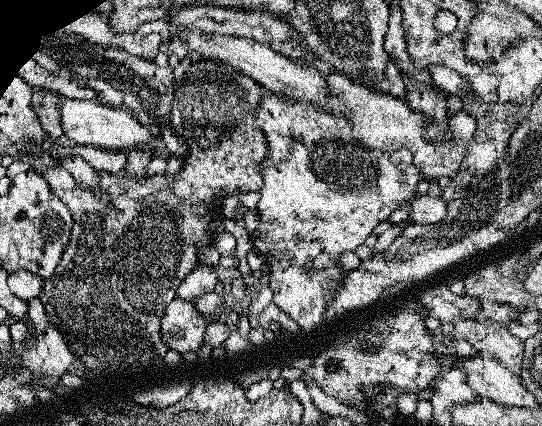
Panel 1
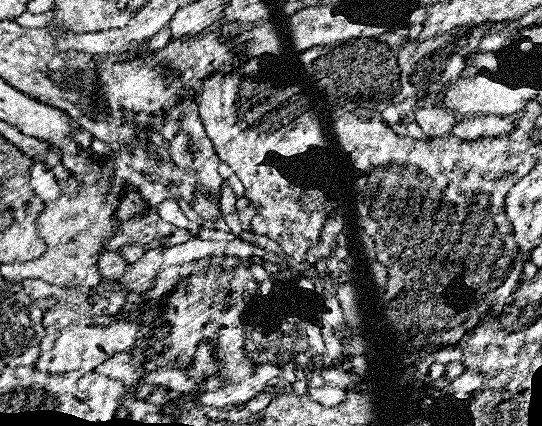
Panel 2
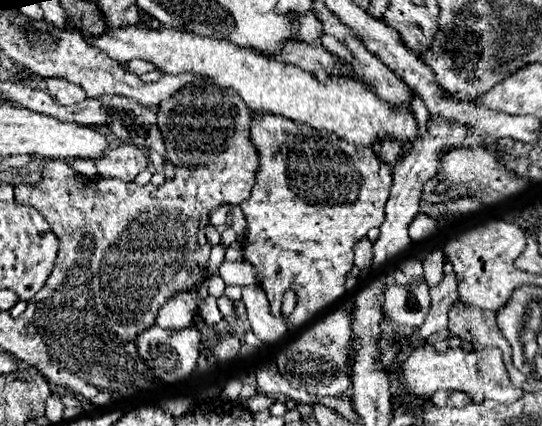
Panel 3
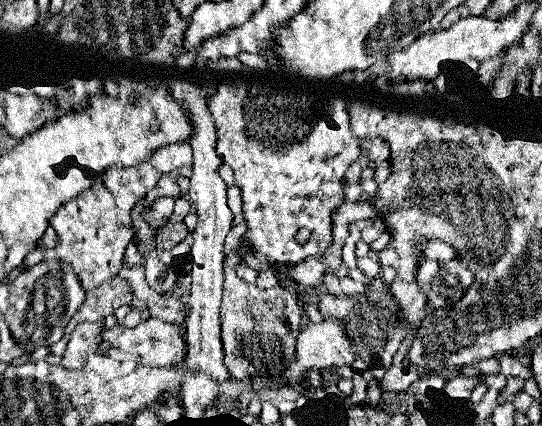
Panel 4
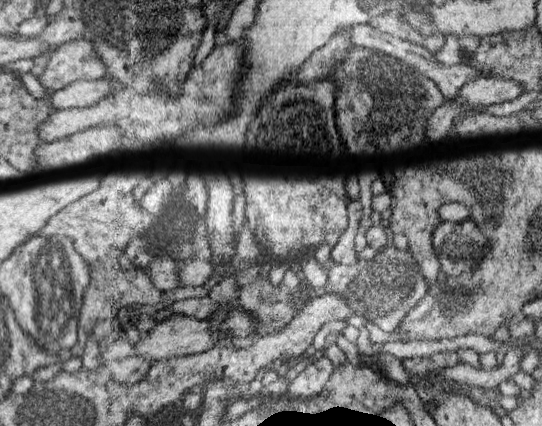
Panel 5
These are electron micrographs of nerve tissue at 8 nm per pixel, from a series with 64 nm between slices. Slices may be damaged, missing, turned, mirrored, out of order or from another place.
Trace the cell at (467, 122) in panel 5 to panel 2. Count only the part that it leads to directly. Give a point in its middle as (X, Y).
(437, 122)

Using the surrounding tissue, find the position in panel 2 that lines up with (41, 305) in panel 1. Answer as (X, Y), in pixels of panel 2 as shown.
(515, 276)

